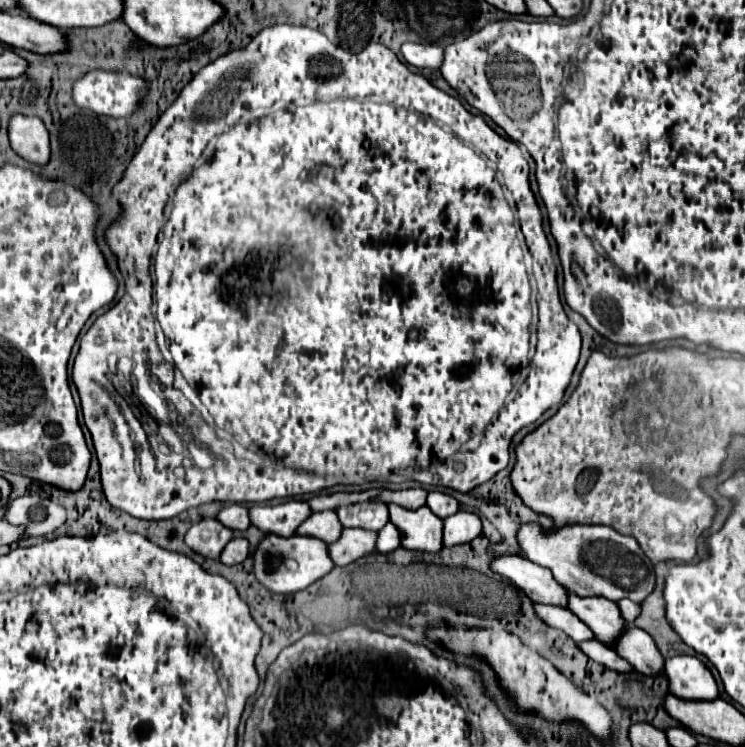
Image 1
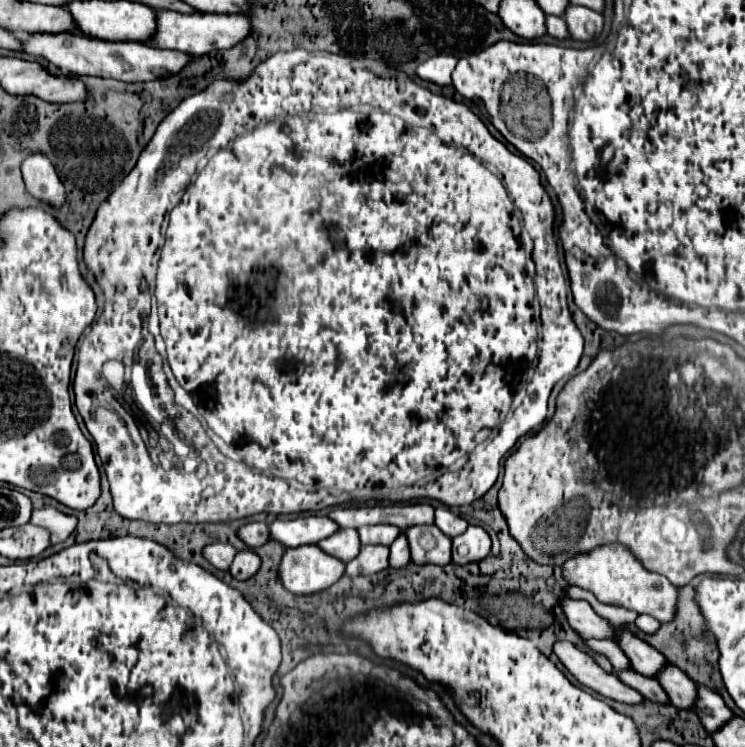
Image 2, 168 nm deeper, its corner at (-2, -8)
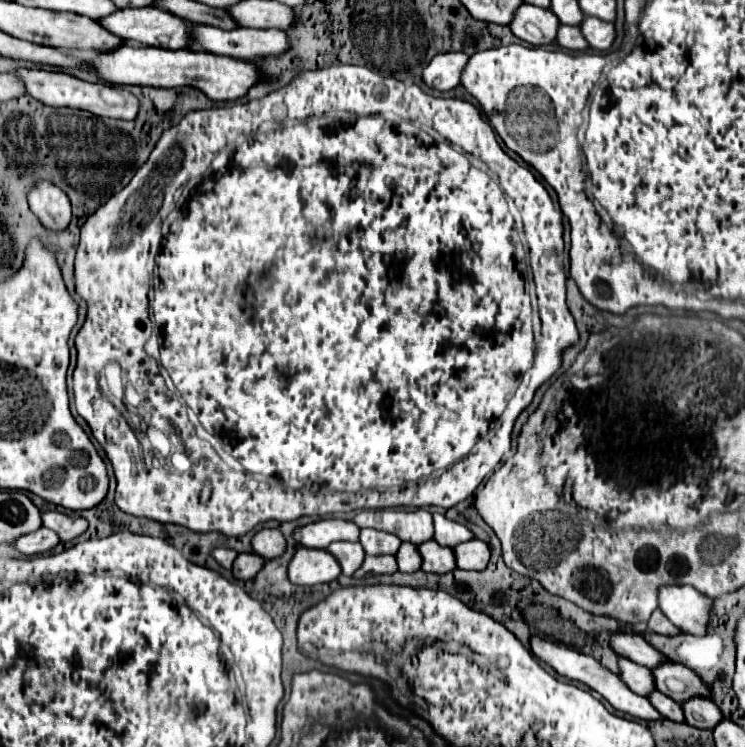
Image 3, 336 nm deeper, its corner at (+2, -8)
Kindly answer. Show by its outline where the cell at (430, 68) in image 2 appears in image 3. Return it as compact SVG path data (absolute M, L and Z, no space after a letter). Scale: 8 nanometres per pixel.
M445 52L437 54L423 70L423 80L429 88L447 92L461 84L461 72L465 70L469 56L465 52Z

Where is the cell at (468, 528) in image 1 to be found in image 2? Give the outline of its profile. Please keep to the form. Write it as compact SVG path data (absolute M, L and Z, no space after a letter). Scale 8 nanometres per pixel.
M469 526L467 532L453 538L453 564L469 564L491 552L491 538L481 526Z

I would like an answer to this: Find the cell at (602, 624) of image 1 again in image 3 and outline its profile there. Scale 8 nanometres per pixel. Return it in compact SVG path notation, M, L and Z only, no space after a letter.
M661 664L659 668L653 670L657 690L669 696L671 700L683 704L689 700L689 696L705 696L711 698L711 688L689 668L681 664Z

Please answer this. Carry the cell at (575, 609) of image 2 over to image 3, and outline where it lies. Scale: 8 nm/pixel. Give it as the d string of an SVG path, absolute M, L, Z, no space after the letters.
M629 632L613 634L611 648L617 654L621 654L645 668L651 668L651 670L657 668L657 664L665 664L669 660L665 654L657 652L641 634L629 634Z

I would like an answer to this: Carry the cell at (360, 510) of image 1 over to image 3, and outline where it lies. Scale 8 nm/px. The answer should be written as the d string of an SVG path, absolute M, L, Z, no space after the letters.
M363 528L361 530L361 546L369 556L397 554L397 548L401 546L401 540L397 540L397 536L393 536L389 532Z

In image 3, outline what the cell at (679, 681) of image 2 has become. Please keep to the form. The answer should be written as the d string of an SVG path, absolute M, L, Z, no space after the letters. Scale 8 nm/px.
M691 698L683 704L687 724L701 728L701 730L713 730L717 720L723 720L721 710L715 706L715 702L707 698Z

